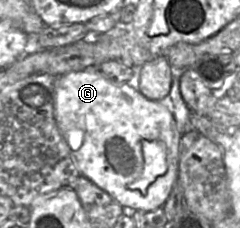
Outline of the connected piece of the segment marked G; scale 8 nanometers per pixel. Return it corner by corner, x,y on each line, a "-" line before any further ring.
86,68
82,71
72,71
61,76
57,76
55,82
55,103
54,117
58,129
73,157
80,175
84,176
99,188
111,195
125,210
149,212
160,208
166,202
178,177
179,147
181,133
176,127
172,113
158,101
146,98
139,89
136,90
127,82
114,84
103,76
97,68

